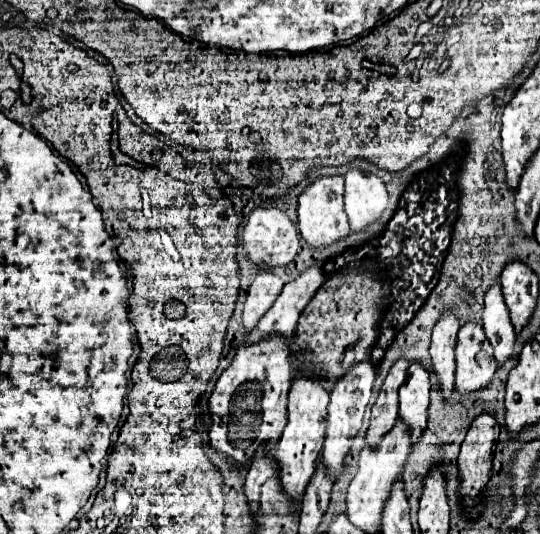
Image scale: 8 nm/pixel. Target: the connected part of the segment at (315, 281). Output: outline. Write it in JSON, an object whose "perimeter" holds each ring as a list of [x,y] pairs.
{"perimeter":[[[320,263],[310,265],[304,269],[296,279],[288,281],[274,301],[274,305],[268,309],[268,313],[258,321],[256,329],[252,329],[248,341],[258,341],[266,335],[286,335],[290,337],[296,331],[296,321],[308,301],[312,299],[312,293],[326,281],[324,267]]]}

